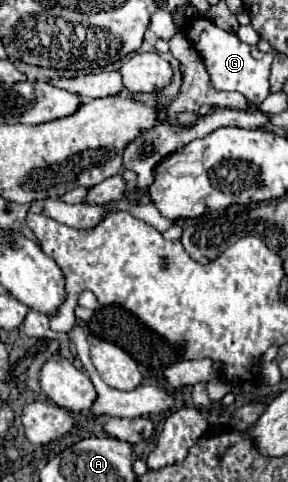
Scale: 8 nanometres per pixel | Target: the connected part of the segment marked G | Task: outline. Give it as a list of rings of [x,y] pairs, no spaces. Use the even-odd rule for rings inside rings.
[[[204,18],[190,20],[186,24],[186,34],[190,42],[196,46],[196,50],[200,52],[200,58],[206,64],[206,70],[210,72],[216,90],[228,90],[228,92],[236,90],[244,94],[248,100],[252,100],[254,104],[260,104],[270,94],[268,76],[270,76],[272,54],[260,52],[256,46],[242,42],[234,32],[226,32]]]

